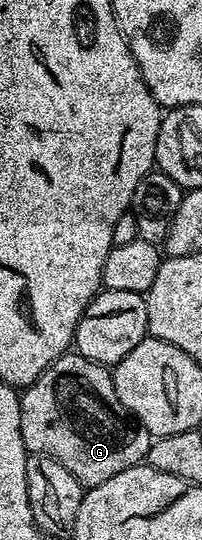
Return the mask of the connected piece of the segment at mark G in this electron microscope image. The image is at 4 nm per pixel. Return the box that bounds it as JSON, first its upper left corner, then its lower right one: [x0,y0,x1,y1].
[20,353,152,488]

